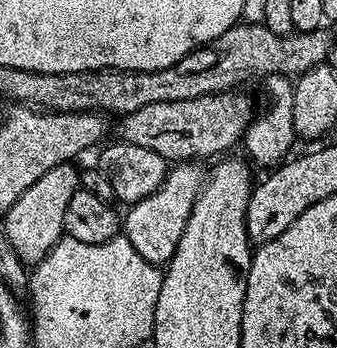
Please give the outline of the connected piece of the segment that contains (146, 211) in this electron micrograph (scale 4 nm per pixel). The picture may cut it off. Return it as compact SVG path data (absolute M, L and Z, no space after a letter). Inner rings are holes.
M182 161L171 166L156 193L129 204L127 211L130 212L124 215L124 236L144 261L165 265L176 253L176 245L180 245L180 237L184 237L184 225L188 225L192 205L202 191L204 171L198 167L201 166L194 161Z

